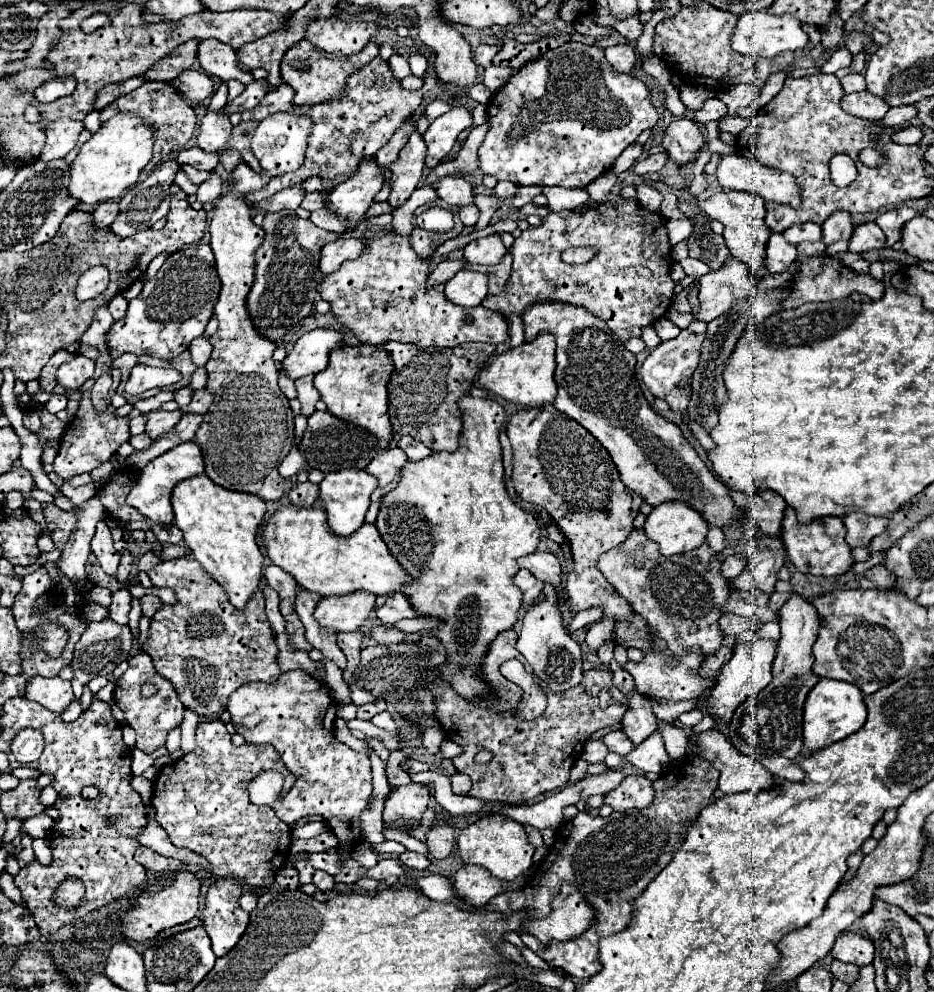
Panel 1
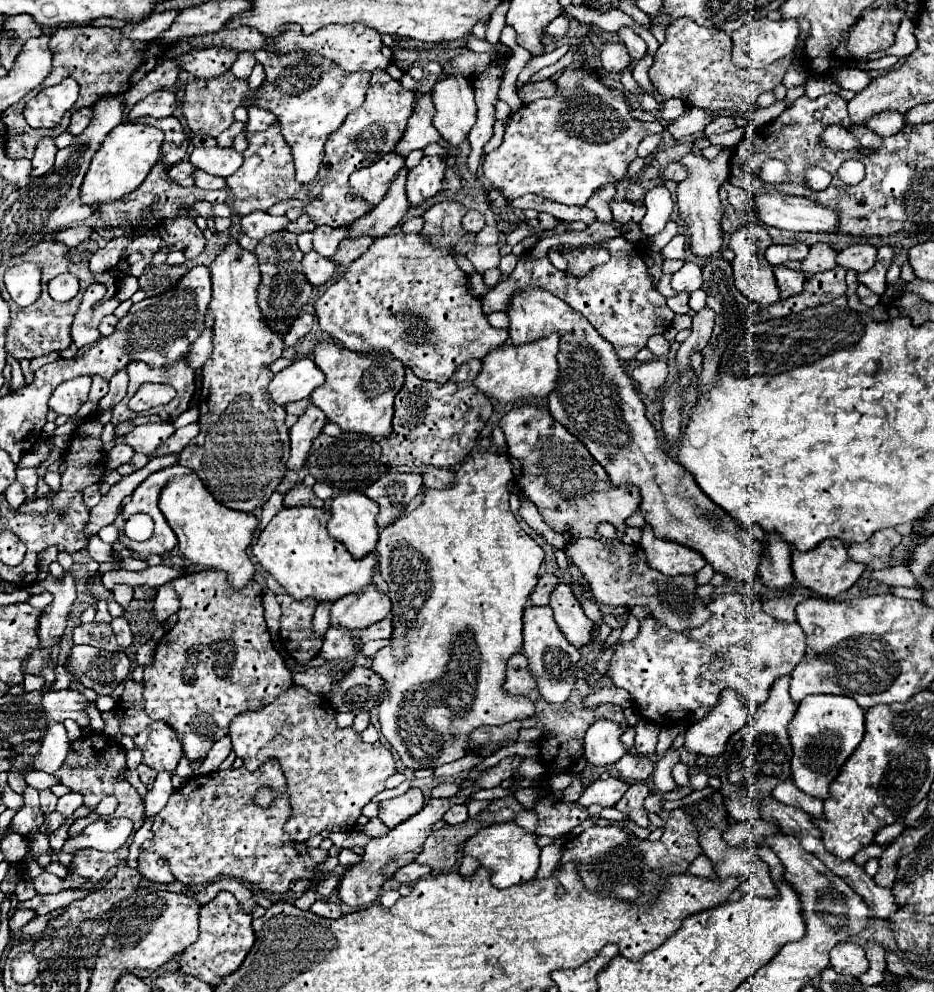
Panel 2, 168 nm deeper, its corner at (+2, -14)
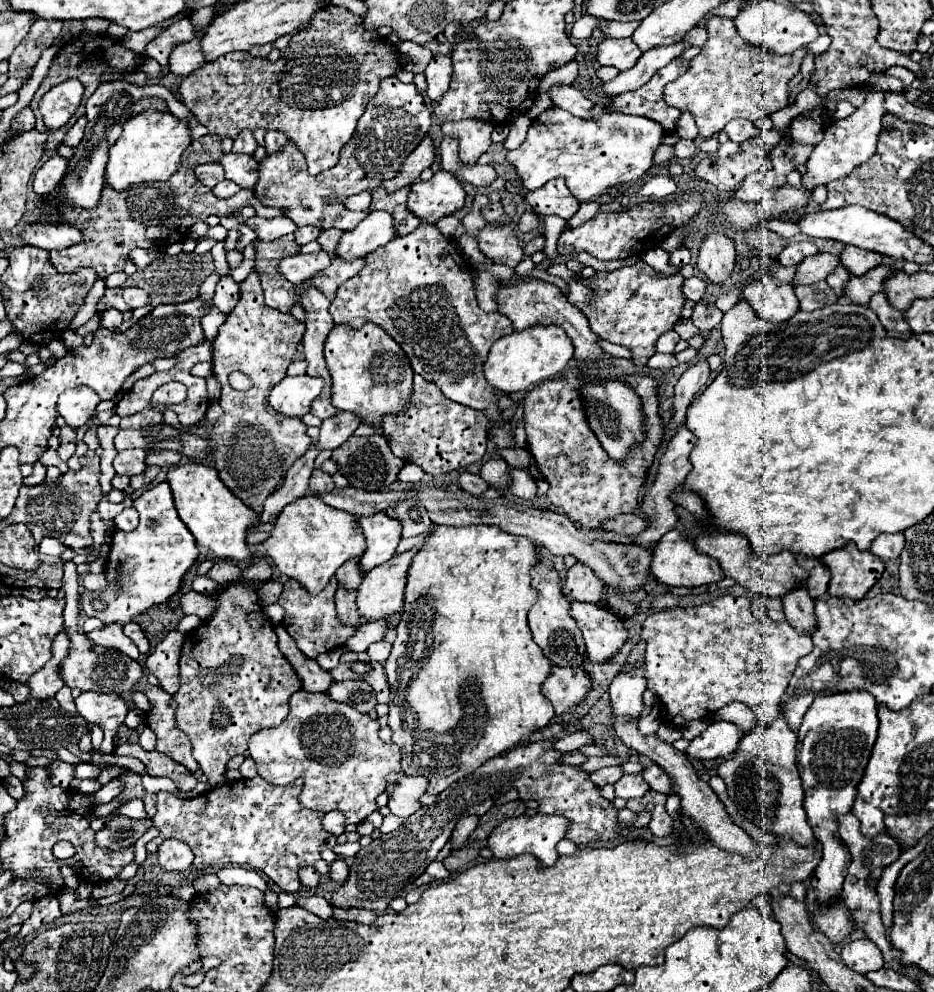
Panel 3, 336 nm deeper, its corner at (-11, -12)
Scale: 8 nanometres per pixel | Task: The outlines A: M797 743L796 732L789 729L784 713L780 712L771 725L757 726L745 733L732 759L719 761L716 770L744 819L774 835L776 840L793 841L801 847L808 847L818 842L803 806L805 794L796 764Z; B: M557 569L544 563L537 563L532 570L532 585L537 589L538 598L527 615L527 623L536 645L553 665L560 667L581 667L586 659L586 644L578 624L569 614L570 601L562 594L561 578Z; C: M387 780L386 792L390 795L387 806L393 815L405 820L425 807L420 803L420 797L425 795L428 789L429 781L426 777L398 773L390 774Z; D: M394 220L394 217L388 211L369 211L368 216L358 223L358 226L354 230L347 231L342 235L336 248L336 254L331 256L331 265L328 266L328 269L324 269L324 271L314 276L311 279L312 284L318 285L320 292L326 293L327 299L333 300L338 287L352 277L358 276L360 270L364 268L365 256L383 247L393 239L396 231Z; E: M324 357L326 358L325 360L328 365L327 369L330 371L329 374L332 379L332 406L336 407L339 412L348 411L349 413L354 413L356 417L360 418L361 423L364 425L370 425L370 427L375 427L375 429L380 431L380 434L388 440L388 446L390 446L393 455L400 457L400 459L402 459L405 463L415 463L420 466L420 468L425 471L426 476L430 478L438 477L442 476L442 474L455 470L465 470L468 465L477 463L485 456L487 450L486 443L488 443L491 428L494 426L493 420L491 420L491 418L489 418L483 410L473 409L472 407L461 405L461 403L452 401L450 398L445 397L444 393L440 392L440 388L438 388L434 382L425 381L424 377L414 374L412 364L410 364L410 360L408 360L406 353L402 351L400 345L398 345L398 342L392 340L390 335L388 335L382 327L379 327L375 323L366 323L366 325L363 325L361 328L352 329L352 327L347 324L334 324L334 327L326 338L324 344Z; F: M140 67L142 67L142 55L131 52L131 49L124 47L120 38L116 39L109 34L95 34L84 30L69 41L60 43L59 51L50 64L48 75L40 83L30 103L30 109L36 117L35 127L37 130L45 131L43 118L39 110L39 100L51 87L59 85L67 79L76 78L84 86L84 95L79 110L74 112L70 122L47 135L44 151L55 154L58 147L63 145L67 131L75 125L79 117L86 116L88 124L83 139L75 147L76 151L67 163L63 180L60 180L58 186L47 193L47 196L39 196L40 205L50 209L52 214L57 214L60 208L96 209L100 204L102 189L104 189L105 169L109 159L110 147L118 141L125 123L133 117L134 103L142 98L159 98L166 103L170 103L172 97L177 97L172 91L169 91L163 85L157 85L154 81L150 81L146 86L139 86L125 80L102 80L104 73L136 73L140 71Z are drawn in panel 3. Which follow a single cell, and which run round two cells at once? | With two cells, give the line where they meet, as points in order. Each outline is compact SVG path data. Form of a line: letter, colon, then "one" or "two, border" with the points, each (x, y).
A: one
B: one
C: one
D: two, border (335, 254), (348, 260), (358, 256), (364, 257)
E: two, border (414, 374), (409, 405), (406, 410), (393, 417), (388, 417), (379, 428), (380, 430)
F: two, border (103, 81), (85, 101), (85, 115)

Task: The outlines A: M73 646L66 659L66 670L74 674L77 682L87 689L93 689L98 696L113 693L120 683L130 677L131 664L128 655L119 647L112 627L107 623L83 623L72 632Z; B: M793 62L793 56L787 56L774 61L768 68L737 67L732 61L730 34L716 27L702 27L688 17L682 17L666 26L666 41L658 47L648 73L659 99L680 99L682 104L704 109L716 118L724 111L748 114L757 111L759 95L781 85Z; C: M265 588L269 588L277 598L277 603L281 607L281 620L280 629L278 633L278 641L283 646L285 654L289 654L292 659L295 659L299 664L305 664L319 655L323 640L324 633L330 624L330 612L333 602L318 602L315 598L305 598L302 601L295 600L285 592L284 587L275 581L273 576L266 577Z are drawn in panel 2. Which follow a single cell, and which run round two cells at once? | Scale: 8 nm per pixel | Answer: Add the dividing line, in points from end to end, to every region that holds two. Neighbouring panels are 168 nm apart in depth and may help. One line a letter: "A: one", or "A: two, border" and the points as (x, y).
A: two, border (74, 644), (91, 644), (109, 651), (122, 651)
B: one
C: two, border (318, 602), (311, 623), (313, 629), (320, 635), (323, 635)

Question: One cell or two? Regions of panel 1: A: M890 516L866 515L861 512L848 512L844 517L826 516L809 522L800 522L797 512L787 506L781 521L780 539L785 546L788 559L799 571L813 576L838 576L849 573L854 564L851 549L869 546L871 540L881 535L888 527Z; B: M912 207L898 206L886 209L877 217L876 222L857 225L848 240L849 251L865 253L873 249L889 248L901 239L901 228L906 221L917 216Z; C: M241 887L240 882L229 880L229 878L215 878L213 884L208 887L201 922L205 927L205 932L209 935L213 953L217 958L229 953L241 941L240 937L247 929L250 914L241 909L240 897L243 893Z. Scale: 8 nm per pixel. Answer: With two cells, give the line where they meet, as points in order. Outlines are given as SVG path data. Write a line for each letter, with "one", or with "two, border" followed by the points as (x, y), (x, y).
A: two, border (842, 518), (841, 520), (845, 527), (844, 540), (851, 548)
B: two, border (876, 221), (876, 224), (884, 234), (885, 246)
C: one

